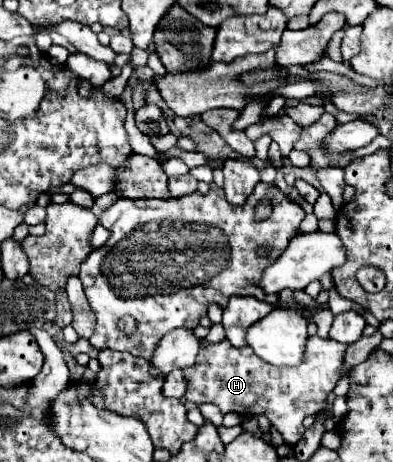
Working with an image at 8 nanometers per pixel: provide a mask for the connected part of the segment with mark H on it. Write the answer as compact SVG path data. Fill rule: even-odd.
M310 337L306 341L306 353L300 365L276 367L262 361L260 357L254 357L254 351L250 347L236 349L226 339L212 345L202 339L196 363L182 371L188 383L186 399L196 405L212 403L220 407L222 415L266 415L272 427L284 437L284 441L288 445L294 445L304 435L304 417L326 409L326 397L332 393L340 379L340 365L344 361L346 347L348 345L342 345L334 339ZM250 411L254 411L254 415Z

